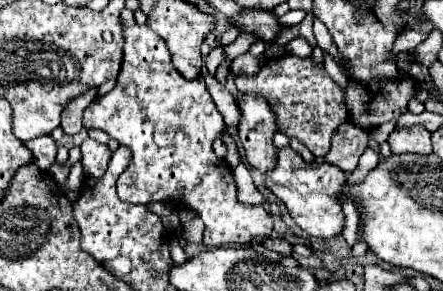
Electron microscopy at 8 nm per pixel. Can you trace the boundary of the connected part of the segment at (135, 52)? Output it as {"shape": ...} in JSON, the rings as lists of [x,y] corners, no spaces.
{"shape":[[[146,25],[126,27],[126,47],[124,47],[124,61],[122,71],[118,75],[116,87],[106,93],[98,95],[90,107],[84,111],[84,127],[96,127],[106,131],[112,139],[120,145],[132,149],[132,161],[126,171],[118,177],[118,197],[126,203],[152,203],[162,199],[172,199],[176,205],[186,205],[198,213],[204,221],[204,239],[202,243],[206,249],[216,247],[238,247],[250,243],[256,235],[270,235],[274,231],[272,215],[264,209],[264,205],[250,205],[238,201],[238,187],[234,183],[234,175],[230,165],[220,159],[212,151],[212,141],[220,135],[226,127],[218,109],[214,109],[214,101],[202,81],[202,77],[188,81],[180,77],[174,69],[170,51],[162,37],[158,37]]]}

